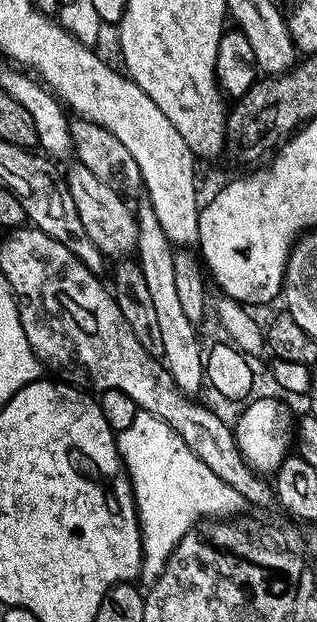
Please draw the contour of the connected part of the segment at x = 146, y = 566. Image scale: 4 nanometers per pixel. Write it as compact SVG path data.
M140 411L137 412L134 423L130 427L119 430L116 446L120 452L120 460L132 483L132 498L136 501L136 513L140 517L140 534L142 535L142 551L144 558L140 564L141 586L153 585L162 575L174 547L191 529L197 528L198 523L205 519L228 519L231 513L236 513L240 508L245 508L245 501L234 487L230 487L182 443L182 439L162 419Z

